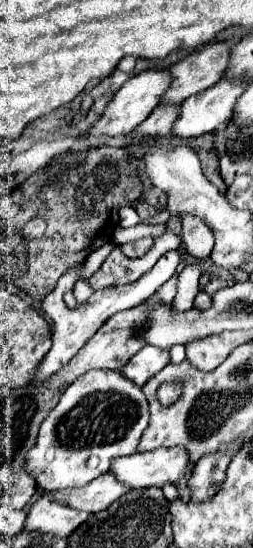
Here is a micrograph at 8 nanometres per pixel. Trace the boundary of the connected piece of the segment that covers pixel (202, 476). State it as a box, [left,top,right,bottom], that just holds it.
[188,453,234,501]

